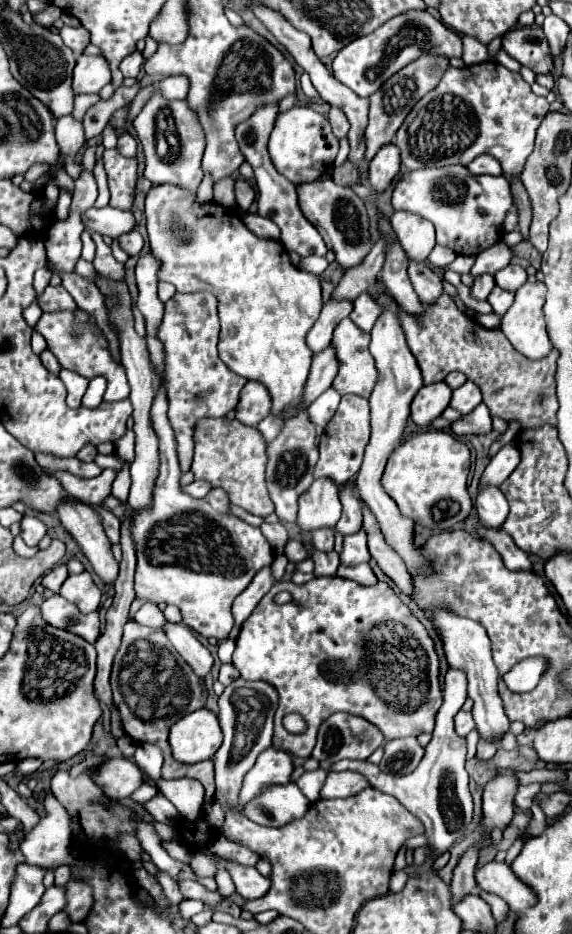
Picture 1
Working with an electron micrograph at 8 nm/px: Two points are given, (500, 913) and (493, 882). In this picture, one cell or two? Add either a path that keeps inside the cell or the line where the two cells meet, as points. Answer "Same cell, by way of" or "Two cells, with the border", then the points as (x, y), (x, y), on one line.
Two cells, with the border (479, 891), (487, 892), (487, 895), (499, 896), (499, 899), (502, 899), (504, 902), (506, 902), (507, 907), (509, 907), (509, 911)

